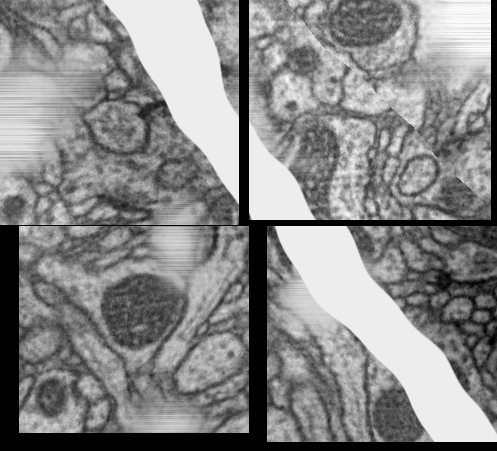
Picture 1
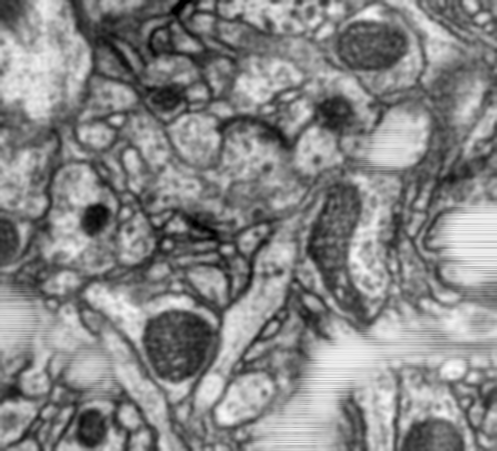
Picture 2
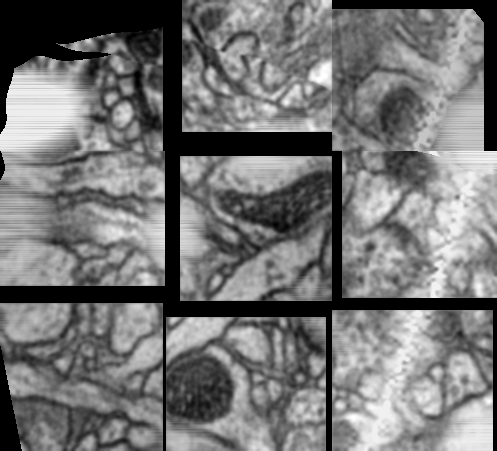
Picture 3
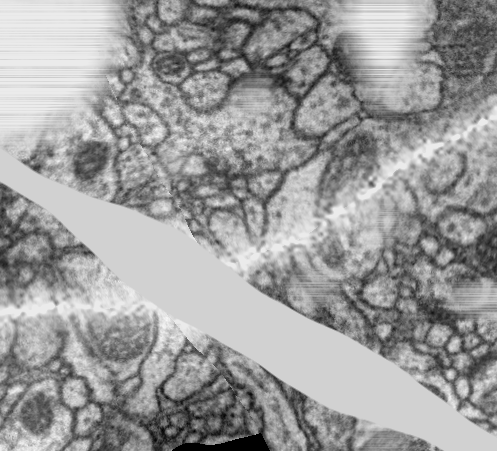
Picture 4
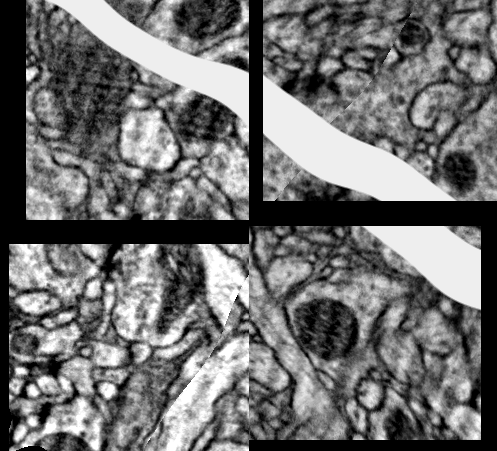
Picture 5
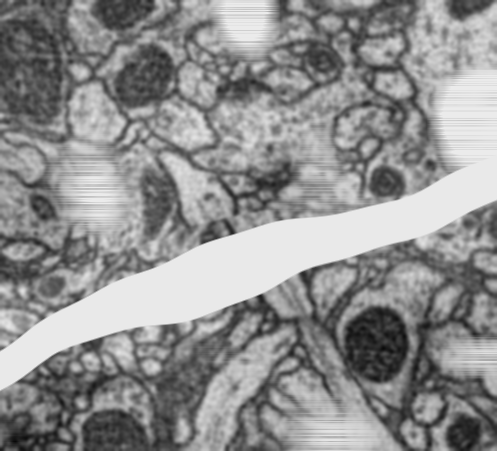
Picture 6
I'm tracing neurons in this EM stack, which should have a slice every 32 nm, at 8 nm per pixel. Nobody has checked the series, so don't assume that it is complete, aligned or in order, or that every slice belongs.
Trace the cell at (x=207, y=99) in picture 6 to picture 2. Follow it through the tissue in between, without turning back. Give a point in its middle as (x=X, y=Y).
(x=301, y=111)

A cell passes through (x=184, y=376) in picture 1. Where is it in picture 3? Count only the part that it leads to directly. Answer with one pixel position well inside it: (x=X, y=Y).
(x=138, y=316)

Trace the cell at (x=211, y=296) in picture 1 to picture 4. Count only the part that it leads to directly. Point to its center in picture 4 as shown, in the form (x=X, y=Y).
(x=288, y=217)

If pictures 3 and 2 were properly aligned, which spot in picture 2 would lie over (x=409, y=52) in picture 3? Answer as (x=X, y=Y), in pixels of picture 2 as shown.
(x=436, y=28)

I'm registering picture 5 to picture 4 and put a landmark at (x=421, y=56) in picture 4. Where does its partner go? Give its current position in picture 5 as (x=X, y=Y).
(x=141, y=101)

